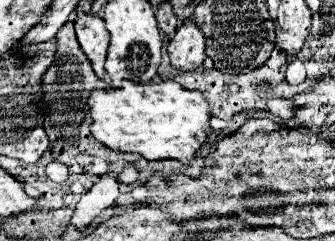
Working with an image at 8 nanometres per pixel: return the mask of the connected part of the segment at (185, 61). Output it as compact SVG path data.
M185 19L183 25L177 27L175 35L169 39L167 51L169 51L171 65L175 69L179 69L179 71L193 71L193 69L197 69L205 61L205 39L203 39L203 33L201 33L199 25L193 19Z

